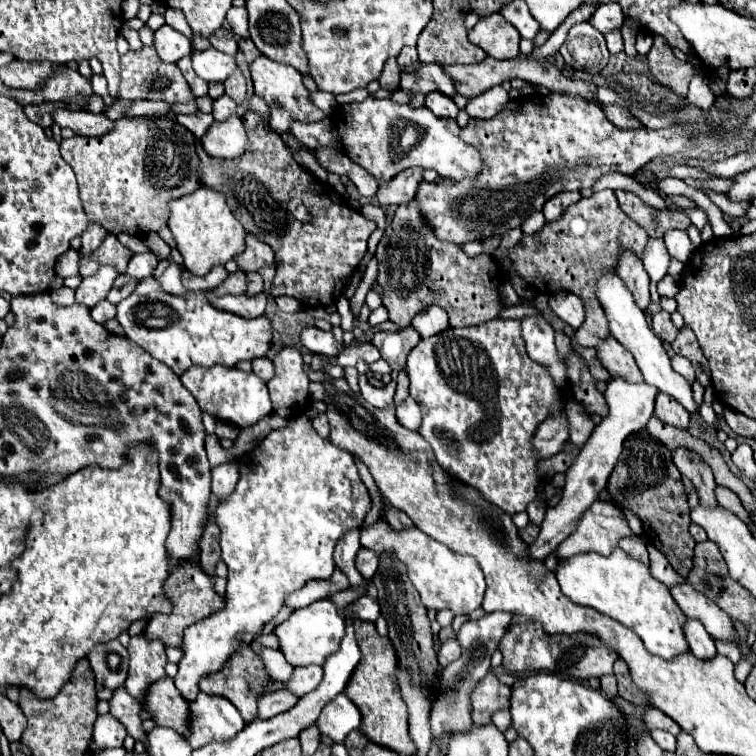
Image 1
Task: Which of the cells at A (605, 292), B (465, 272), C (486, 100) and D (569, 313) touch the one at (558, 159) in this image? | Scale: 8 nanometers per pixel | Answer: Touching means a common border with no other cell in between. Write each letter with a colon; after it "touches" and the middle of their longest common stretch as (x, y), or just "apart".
A: apart
B: touches (432, 228)
C: touches (493, 115)
D: apart

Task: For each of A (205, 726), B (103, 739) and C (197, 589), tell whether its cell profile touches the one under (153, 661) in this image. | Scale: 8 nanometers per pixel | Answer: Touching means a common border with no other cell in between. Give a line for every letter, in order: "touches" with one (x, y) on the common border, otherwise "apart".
A: apart
B: apart
C: touches (153, 639)

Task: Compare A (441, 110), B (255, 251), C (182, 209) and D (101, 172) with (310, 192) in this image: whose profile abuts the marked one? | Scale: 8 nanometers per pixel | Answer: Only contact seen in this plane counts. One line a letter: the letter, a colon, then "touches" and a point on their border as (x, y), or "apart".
A: apart
B: touches (264, 243)
C: touches (227, 204)
D: touches (198, 161)

